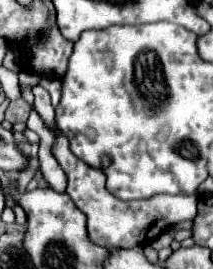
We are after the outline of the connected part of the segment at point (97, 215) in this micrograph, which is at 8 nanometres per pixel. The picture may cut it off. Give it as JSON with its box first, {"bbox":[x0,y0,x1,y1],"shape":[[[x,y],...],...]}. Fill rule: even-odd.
{"bbox":[33,85,197,247],"shape":[[[35,85],[33,95],[35,95],[33,109],[39,113],[43,123],[55,133],[55,143],[53,143],[51,153],[55,155],[57,163],[69,177],[67,195],[87,215],[87,231],[89,231],[89,239],[93,243],[97,243],[101,247],[143,247],[143,245],[151,243],[155,237],[159,237],[161,233],[165,233],[171,225],[193,219],[197,215],[197,197],[195,195],[161,193],[161,195],[153,195],[149,199],[141,199],[141,201],[121,201],[115,195],[111,195],[105,189],[105,173],[101,169],[89,167],[87,163],[83,163],[79,157],[75,157],[71,153],[69,139],[55,125],[55,109],[51,105],[49,93],[41,85]]]}

